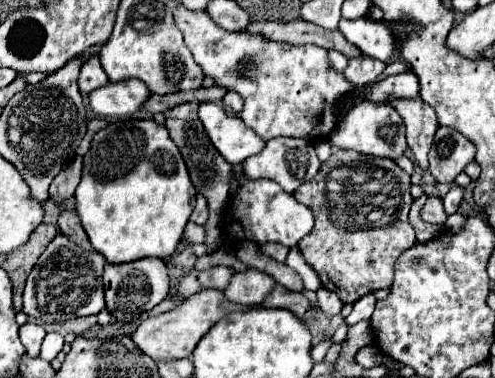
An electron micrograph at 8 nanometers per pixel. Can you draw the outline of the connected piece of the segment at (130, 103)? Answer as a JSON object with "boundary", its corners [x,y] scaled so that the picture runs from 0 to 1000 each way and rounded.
{"boundary":[[[248,212],[220,217],[200,238],[180,249],[180,275],[188,296],[204,312],[265,312],[289,286],[305,243],[285,212]]]}

